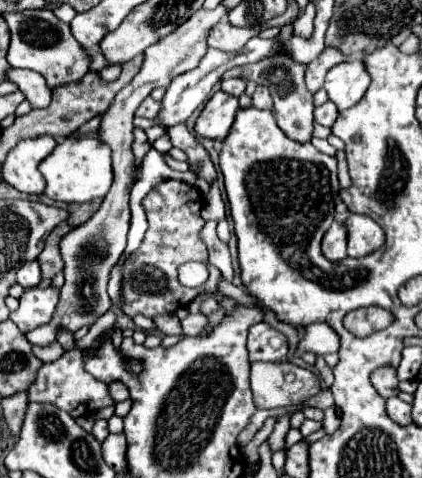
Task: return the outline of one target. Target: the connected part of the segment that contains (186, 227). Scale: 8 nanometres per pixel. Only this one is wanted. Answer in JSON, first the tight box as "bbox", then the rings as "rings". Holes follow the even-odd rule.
{"bbox":[122,180,222,318],"rings":[[[164,180],[144,196],[142,206],[148,218],[148,230],[140,248],[132,252],[122,266],[122,312],[126,312],[130,318],[136,314],[148,318],[158,314],[174,314],[178,308],[184,308],[188,302],[192,302],[200,292],[214,292],[218,278],[222,276],[218,268],[208,264],[206,244],[198,236],[204,220],[200,216],[202,196],[194,186],[180,180]],[[190,260],[208,264],[210,276],[202,286],[186,288],[176,280],[176,266],[182,266]]]}

